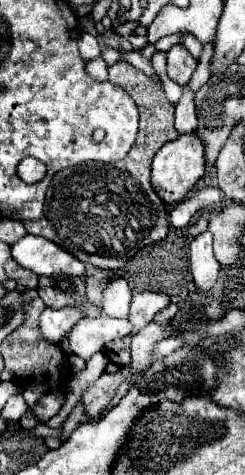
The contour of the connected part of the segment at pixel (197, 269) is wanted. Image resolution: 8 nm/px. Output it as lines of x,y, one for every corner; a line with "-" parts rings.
209,231
199,233
191,241
191,257
189,257
189,267
193,281
201,293
211,293
217,287
219,281
219,269
221,265
217,263
213,255
213,235

